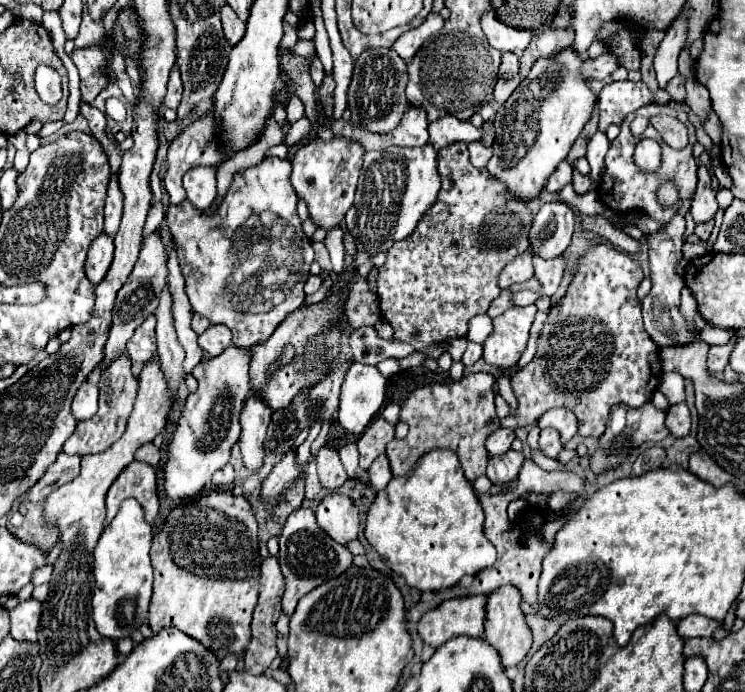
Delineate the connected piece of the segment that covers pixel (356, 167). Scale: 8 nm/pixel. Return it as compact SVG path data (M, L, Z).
M334 136L332 140L312 138L294 152L290 182L296 190L298 200L306 202L310 220L318 228L330 232L332 228L338 228L342 224L346 212L354 202L364 152L366 150L360 146L360 142L344 136Z

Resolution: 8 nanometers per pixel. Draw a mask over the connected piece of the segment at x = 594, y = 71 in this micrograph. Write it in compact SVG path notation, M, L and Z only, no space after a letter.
M602 54L598 58L586 58L584 66L582 66L582 78L588 80L604 80L612 74L612 70L616 70L618 58L614 54Z

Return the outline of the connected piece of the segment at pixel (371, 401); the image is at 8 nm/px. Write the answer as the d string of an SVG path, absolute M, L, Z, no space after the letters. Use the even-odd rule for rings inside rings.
M354 362L344 378L340 404L338 404L338 424L350 434L362 434L370 420L382 410L386 392L386 378L376 366L366 366Z

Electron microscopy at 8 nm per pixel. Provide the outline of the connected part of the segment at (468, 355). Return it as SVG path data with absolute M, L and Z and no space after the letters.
M468 342L468 348L462 356L462 364L464 366L472 366L474 362L478 362L482 358L482 344L474 344L474 342Z

